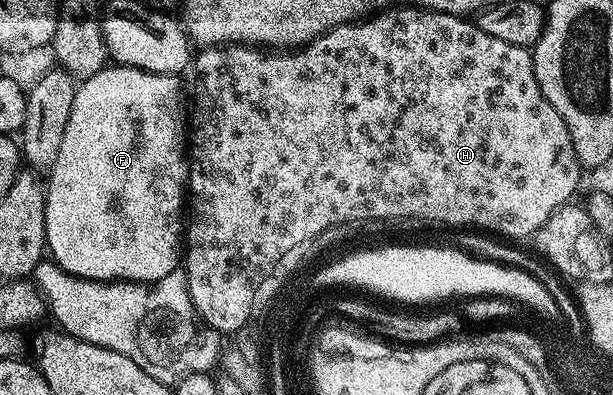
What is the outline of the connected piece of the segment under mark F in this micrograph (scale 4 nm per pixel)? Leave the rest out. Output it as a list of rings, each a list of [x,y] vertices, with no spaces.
[[[109,64],[98,75],[79,82],[74,95],[74,107],[70,107],[70,123],[66,123],[66,135],[62,135],[62,148],[54,159],[46,177],[44,210],[46,211],[47,252],[62,271],[86,281],[135,281],[151,283],[170,275],[170,271],[182,265],[182,214],[186,209],[188,184],[188,155],[186,152],[186,93],[180,90],[179,76],[171,73],[151,73],[129,65]]]

